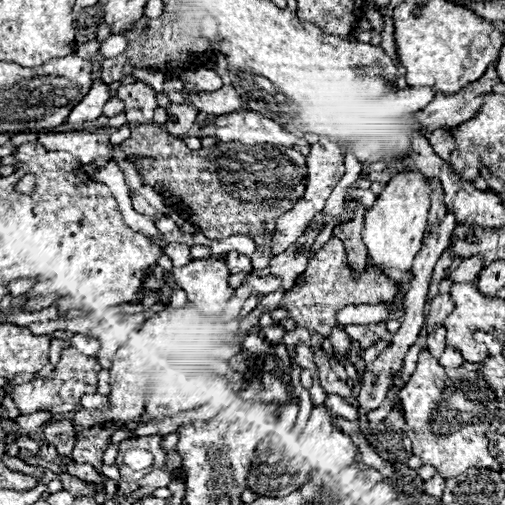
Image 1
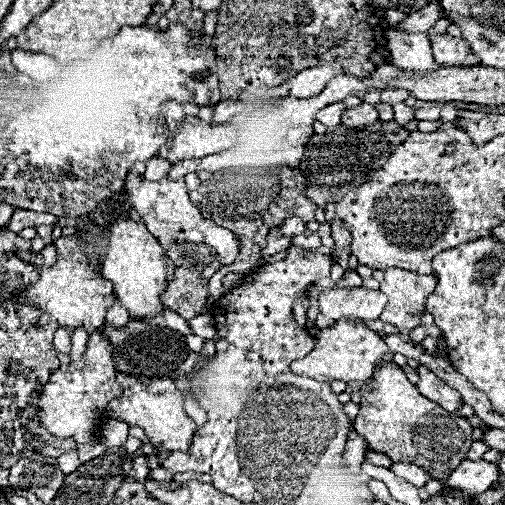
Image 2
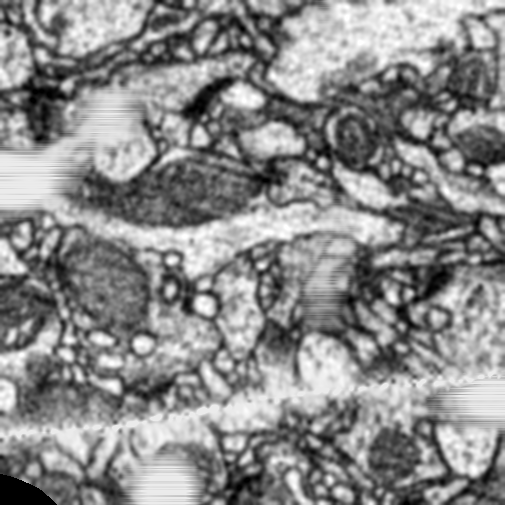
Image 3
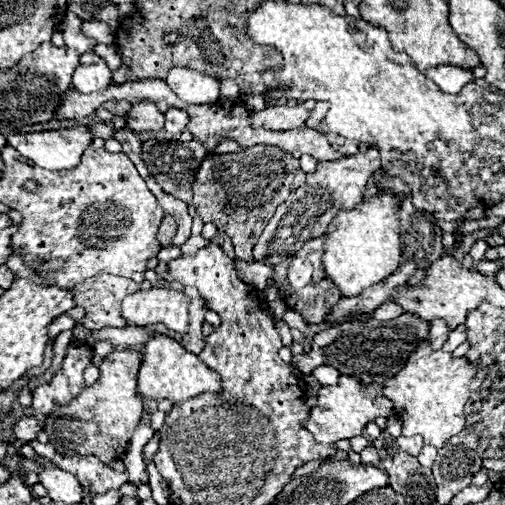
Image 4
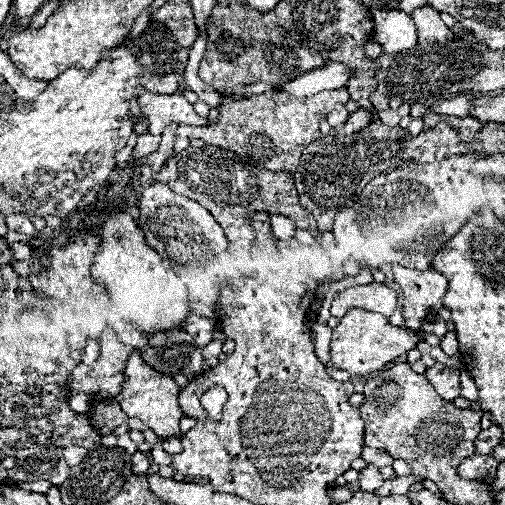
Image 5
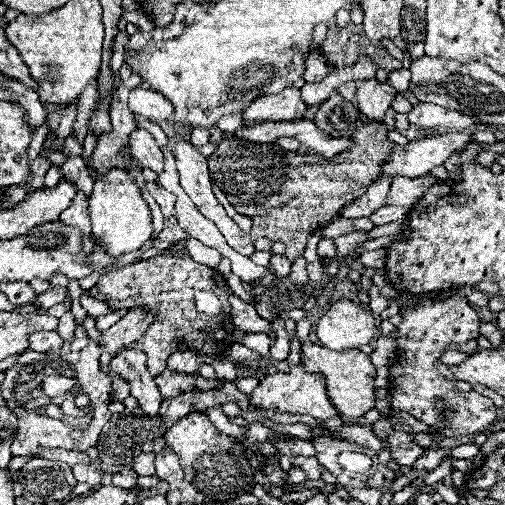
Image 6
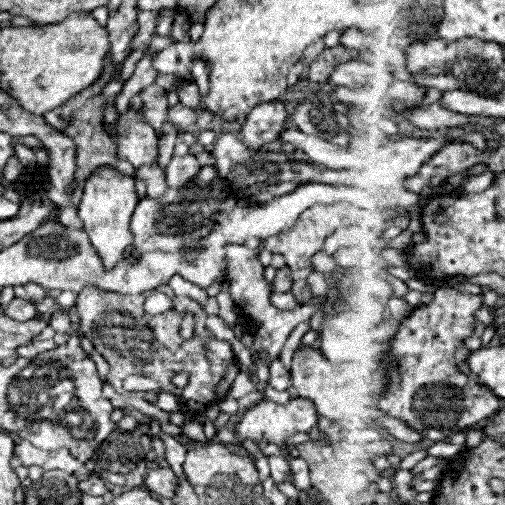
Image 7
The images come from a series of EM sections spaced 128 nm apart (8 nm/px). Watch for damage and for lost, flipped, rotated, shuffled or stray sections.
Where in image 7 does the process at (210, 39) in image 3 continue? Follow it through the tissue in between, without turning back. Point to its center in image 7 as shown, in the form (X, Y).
(145, 76)

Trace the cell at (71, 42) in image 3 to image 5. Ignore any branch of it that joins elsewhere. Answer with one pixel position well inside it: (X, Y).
(98, 14)

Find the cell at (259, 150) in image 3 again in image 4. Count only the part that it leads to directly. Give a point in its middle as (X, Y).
(193, 88)

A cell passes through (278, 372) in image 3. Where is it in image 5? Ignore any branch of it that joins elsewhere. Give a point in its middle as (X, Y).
(403, 415)

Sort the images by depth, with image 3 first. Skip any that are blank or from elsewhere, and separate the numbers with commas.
3, 7, 6, 1, 4, 2, 5

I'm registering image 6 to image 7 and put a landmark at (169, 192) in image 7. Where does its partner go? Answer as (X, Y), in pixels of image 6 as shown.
(176, 188)

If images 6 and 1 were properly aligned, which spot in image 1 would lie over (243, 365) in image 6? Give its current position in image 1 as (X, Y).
(270, 382)

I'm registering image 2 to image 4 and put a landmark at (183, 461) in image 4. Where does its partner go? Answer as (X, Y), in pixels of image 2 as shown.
(320, 444)

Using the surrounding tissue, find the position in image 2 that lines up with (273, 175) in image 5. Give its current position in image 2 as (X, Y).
(275, 180)

